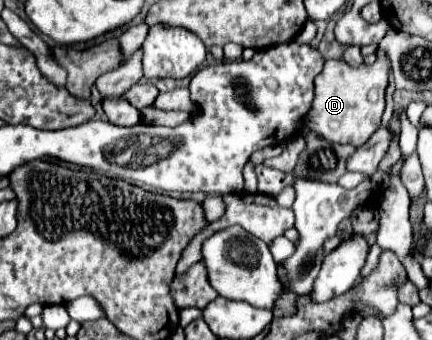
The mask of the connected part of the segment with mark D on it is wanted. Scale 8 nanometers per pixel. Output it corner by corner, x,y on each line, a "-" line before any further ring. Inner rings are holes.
382,51
376,53
378,59
374,65
360,65
350,67
346,61
328,59
324,63
322,73
316,77
316,93
314,93
314,105
310,107
308,119
304,117
304,125
308,123
308,129
322,135
324,139
332,143
342,145
354,145
362,147
368,137
380,127
380,119
384,113
384,91
388,87
388,69
390,63
-
356,113
368,113
368,115
356,115

